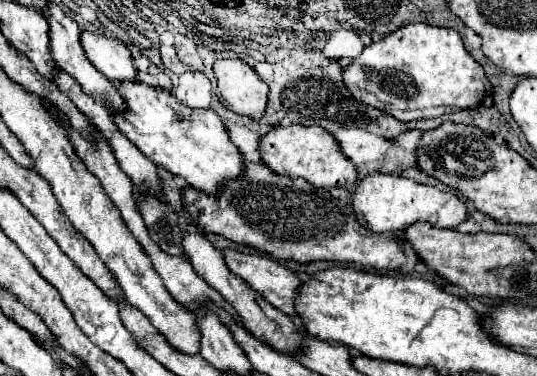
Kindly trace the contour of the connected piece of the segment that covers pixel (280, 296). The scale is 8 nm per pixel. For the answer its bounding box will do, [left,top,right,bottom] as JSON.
[221,248,301,316]

